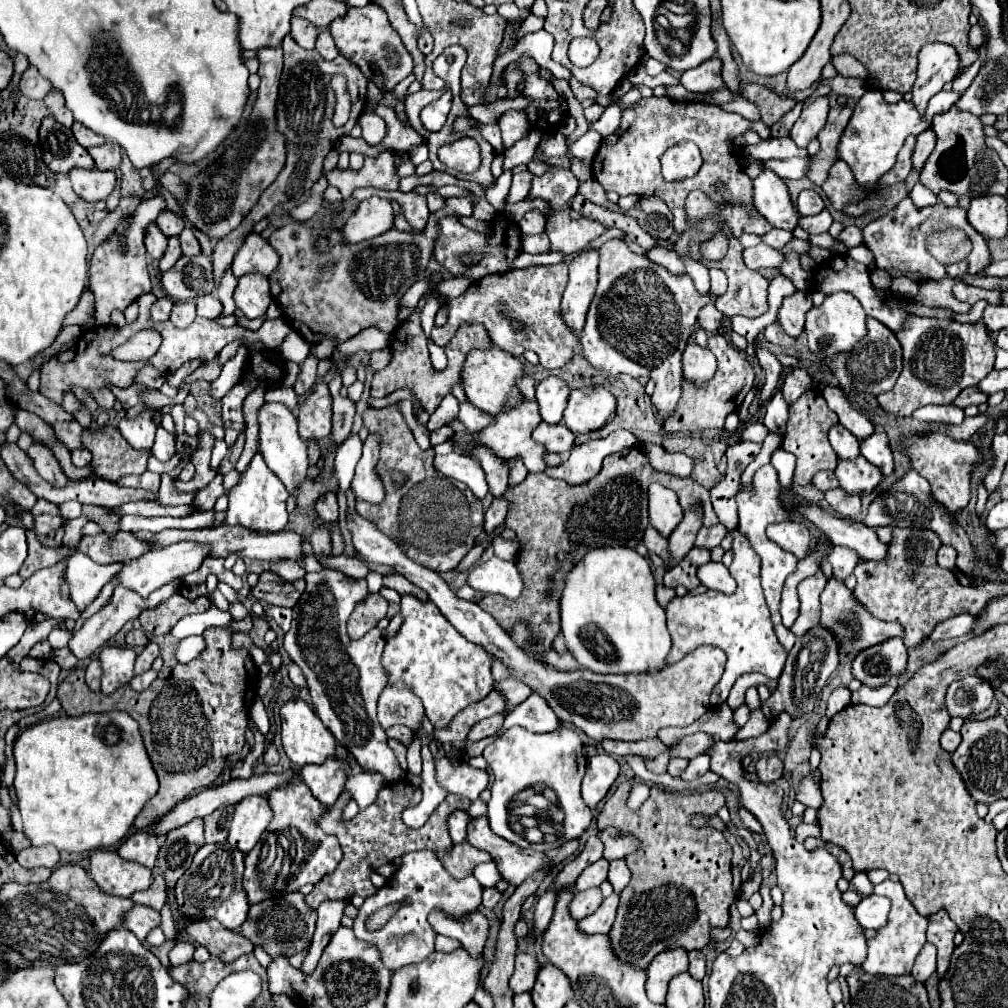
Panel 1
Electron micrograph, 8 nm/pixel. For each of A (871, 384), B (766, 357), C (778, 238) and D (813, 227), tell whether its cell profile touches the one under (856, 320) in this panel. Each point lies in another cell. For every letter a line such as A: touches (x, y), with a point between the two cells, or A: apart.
A: touches (859, 339)
B: apart
C: apart
D: apart

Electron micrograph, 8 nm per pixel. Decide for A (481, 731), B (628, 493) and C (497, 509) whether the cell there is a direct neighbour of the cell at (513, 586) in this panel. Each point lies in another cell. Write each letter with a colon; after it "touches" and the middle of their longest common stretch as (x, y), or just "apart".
A: apart
B: touches (507, 597)
C: apart

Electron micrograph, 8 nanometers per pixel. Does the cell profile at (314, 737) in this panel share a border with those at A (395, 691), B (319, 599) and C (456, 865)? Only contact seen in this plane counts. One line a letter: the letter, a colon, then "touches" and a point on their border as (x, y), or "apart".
A: apart
B: touches (323, 723)
C: apart

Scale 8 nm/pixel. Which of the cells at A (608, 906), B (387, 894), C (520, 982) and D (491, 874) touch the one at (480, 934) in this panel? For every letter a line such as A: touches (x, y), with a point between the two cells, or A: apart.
A: apart
B: touches (446, 913)
C: apart
D: apart

